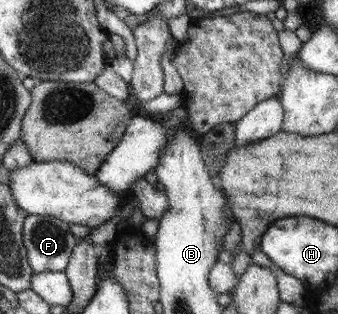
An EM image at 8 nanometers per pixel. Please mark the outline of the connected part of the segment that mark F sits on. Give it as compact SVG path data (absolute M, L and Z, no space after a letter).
M27 215L22 228L26 257L35 274L41 272L65 272L69 257L77 244L77 238L69 229L70 224L53 216Z

